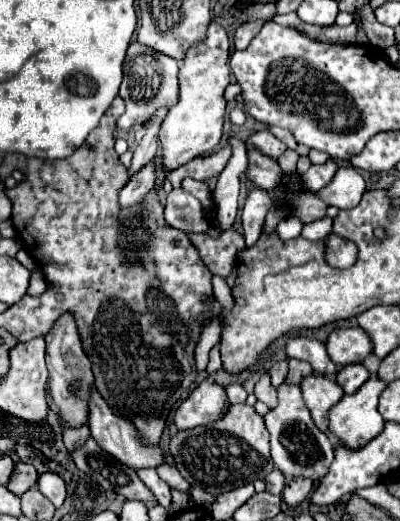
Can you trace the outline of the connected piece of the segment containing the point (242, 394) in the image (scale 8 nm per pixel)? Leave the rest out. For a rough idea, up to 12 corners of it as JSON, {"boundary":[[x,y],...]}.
{"boundary":[[229,384],[227,398],[231,404],[243,404],[247,392],[241,384]]}

